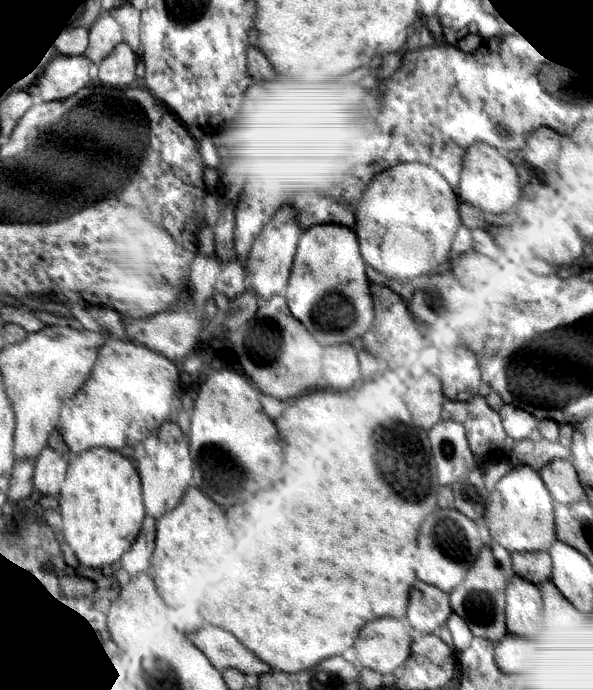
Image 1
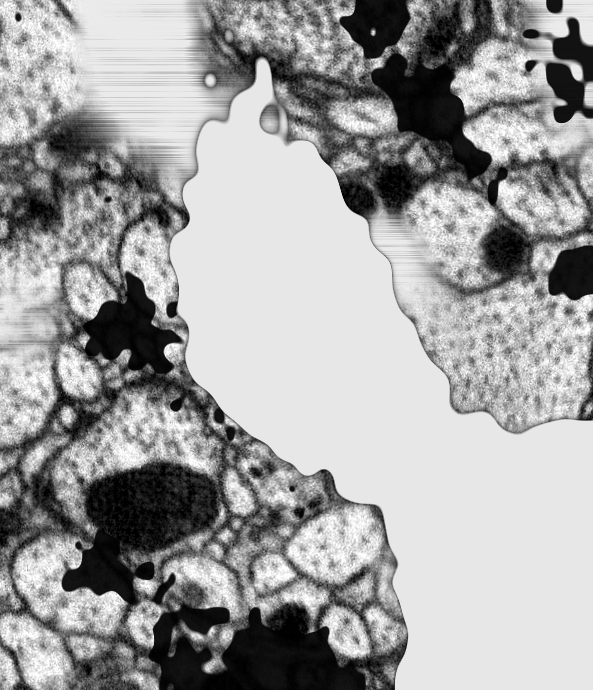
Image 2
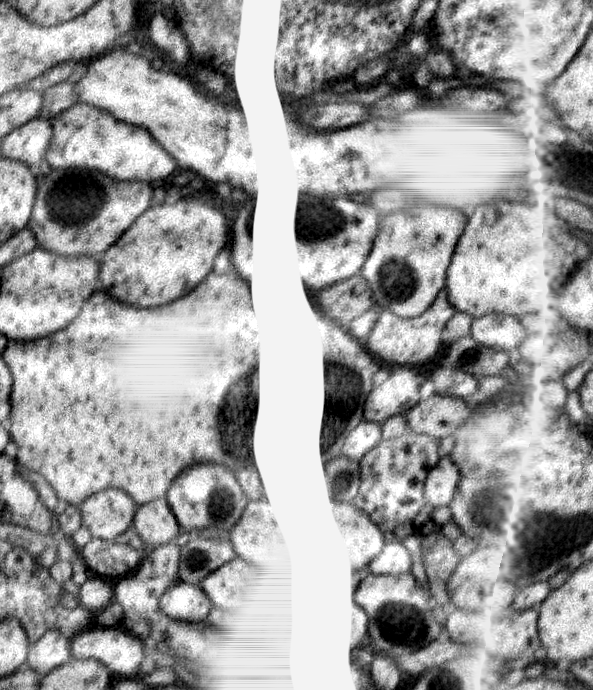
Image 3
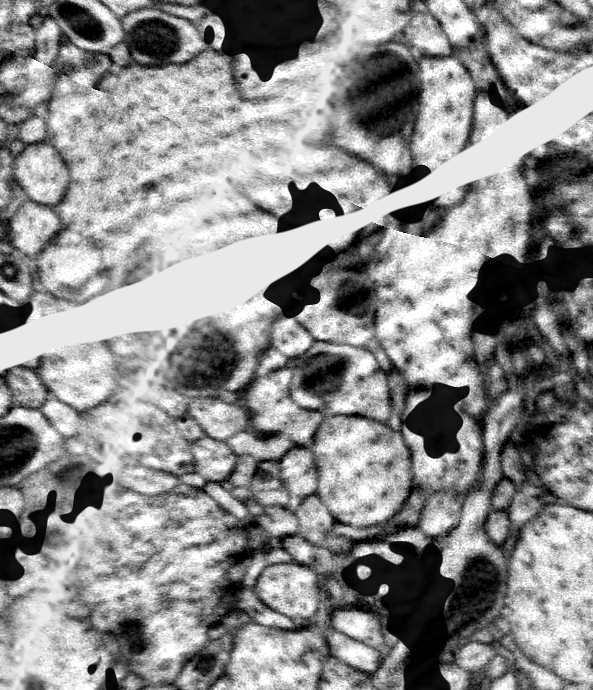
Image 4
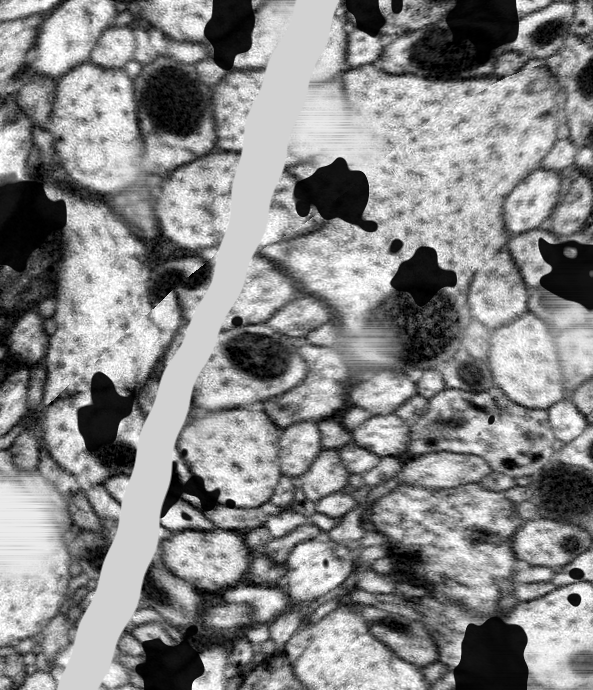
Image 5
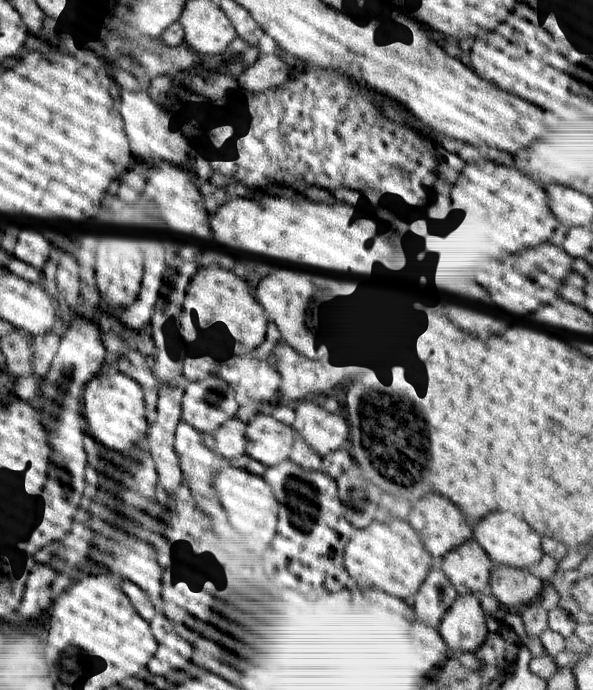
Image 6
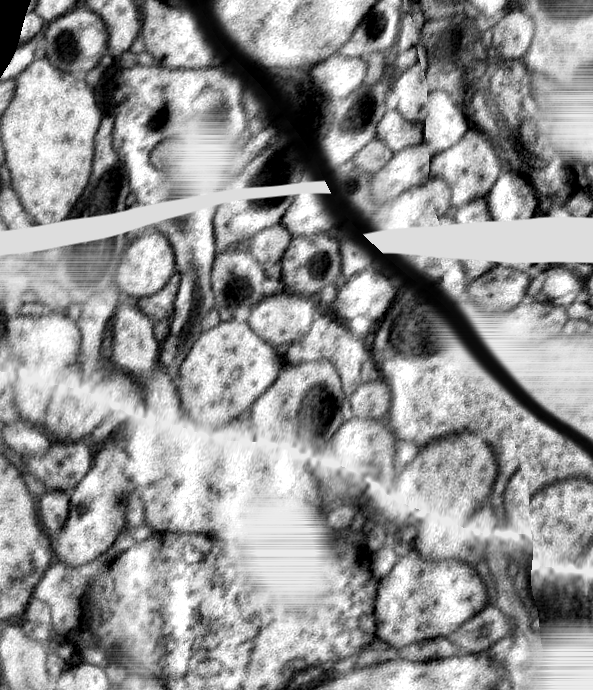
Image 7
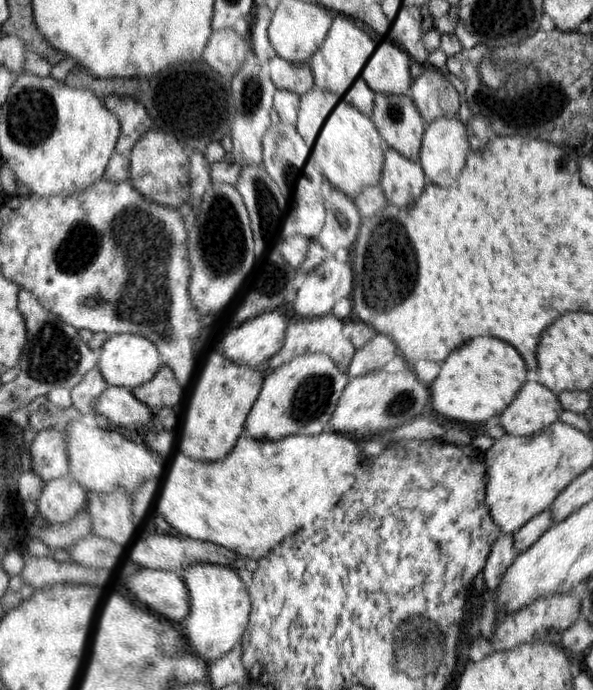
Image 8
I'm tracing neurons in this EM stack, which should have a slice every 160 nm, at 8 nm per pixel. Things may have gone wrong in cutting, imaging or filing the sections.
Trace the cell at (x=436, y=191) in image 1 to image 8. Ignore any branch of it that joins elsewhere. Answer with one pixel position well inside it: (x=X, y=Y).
(x=199, y=415)

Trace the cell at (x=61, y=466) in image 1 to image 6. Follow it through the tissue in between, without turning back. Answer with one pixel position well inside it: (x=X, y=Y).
(x=571, y=208)

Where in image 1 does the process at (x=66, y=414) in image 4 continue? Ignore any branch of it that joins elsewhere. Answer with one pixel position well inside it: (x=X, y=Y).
(x=561, y=481)

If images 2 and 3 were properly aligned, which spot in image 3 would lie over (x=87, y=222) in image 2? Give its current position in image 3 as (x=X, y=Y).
(x=585, y=243)

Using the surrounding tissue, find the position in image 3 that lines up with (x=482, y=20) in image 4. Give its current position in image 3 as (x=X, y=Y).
(x=40, y=70)

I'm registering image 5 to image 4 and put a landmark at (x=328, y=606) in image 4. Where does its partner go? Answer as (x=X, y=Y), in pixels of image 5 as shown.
(x=287, y=590)

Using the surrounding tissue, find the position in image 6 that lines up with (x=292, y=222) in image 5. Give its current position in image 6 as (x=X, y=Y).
(x=478, y=327)

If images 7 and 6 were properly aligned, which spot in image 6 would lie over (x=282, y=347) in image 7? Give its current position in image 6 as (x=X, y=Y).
(x=271, y=352)

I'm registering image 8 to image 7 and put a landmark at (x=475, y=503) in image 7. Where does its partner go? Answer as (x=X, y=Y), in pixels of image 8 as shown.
(x=514, y=379)

